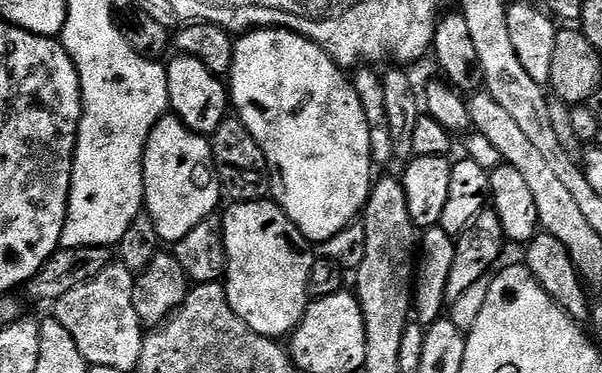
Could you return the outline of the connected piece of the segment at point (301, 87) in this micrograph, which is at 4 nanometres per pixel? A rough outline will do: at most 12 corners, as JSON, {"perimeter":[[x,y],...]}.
{"perimeter":[[304,35],[234,43],[230,103],[318,245],[372,192],[351,78]]}

